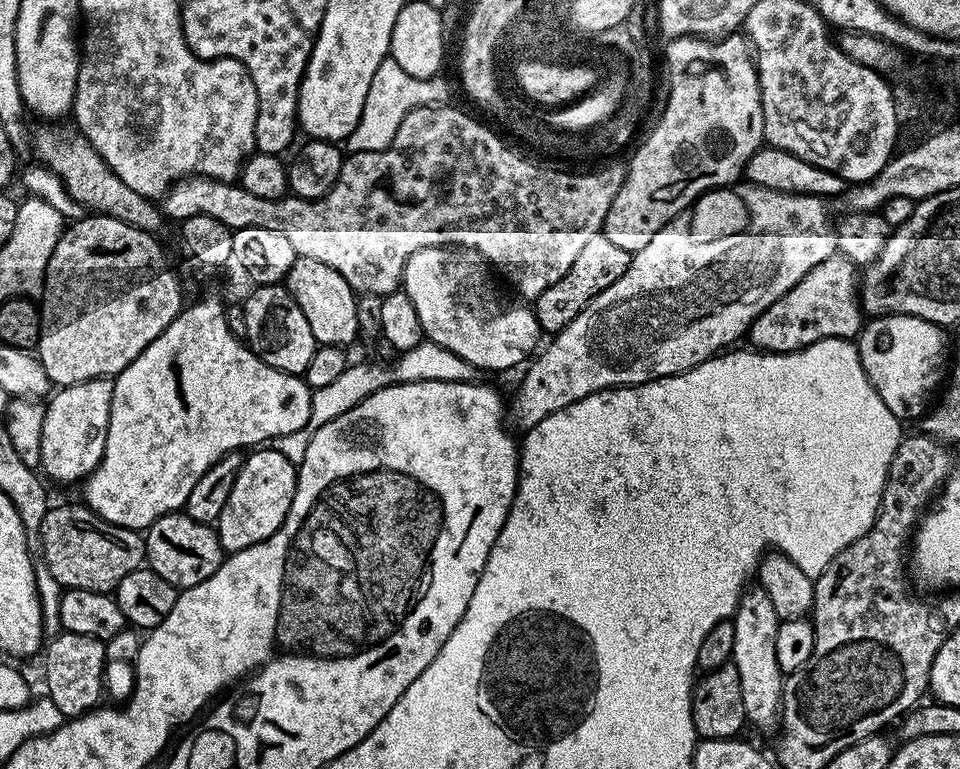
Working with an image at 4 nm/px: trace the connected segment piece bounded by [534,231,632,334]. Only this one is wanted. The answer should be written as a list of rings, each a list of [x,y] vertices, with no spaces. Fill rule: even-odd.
[[[603,231],[594,234],[594,238],[586,242],[586,247],[580,251],[578,258],[574,258],[574,266],[570,266],[570,270],[566,270],[566,274],[562,274],[562,278],[558,278],[554,286],[542,290],[542,294],[534,302],[541,333],[555,334],[570,326],[570,322],[574,322],[574,318],[582,314],[584,307],[593,298],[602,294],[606,286],[614,286],[614,282],[618,282],[618,278],[626,274],[631,261],[632,253],[622,250],[622,246],[614,246],[614,242],[610,242]]]

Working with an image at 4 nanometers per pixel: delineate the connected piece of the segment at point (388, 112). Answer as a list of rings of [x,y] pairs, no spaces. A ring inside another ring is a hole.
[[[387,59],[378,66],[374,78],[370,78],[370,90],[366,90],[366,102],[362,106],[362,114],[358,118],[358,126],[348,136],[347,151],[354,152],[381,152],[392,145],[394,134],[398,134],[398,126],[402,126],[402,118],[410,114],[415,108],[440,106],[448,96],[448,84],[441,78],[423,80],[414,78],[414,74],[406,74],[398,62]]]

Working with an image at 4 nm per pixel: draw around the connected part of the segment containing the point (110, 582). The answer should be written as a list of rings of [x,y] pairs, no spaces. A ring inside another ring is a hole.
[[[83,502],[60,504],[57,508],[56,505],[49,507],[46,518],[42,518],[38,548],[39,551],[44,551],[42,563],[48,567],[50,574],[54,574],[54,578],[64,590],[77,588],[78,590],[115,593],[118,582],[122,582],[122,578],[126,578],[126,574],[141,568],[146,560],[144,536],[137,529],[123,528],[106,522]]]

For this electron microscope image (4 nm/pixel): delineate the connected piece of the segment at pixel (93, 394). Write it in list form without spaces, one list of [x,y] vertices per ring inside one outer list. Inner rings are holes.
[[[99,376],[57,387],[47,397],[41,430],[40,468],[49,481],[57,480],[60,484],[80,482],[100,465],[110,422],[112,386],[111,379]]]

